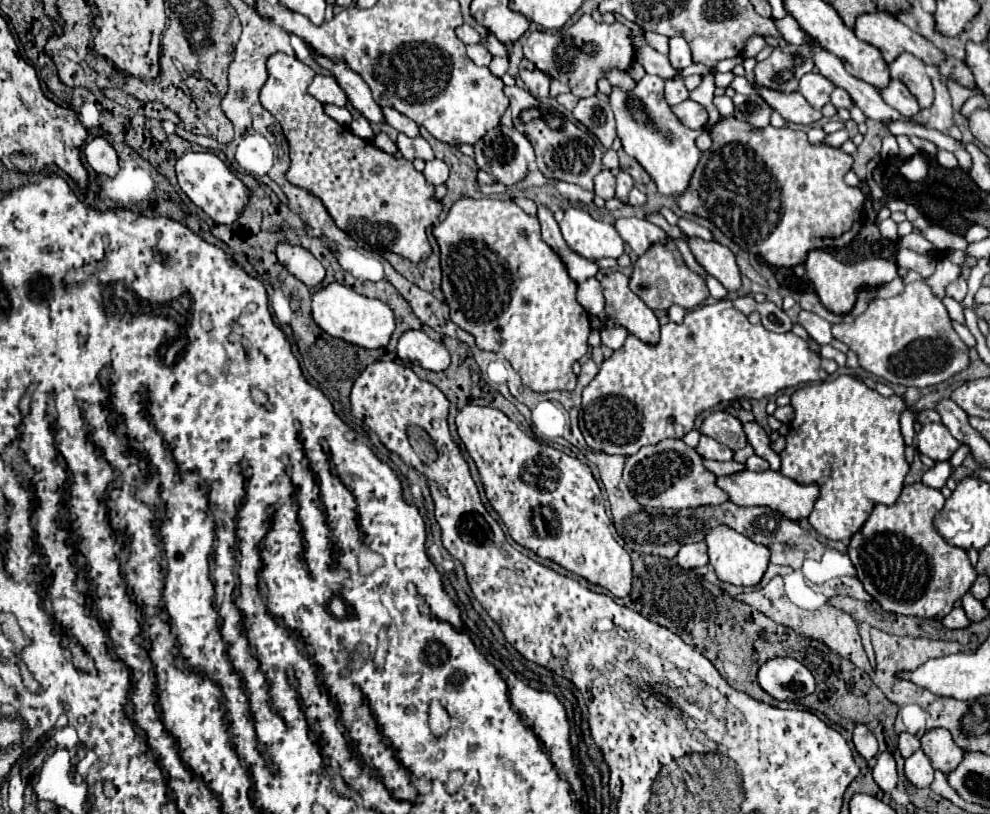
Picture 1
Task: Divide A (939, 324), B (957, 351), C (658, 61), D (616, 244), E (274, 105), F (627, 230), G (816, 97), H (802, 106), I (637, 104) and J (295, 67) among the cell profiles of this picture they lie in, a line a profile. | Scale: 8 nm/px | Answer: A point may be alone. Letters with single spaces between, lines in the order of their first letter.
A B
C
D
E J
F
G
H
I

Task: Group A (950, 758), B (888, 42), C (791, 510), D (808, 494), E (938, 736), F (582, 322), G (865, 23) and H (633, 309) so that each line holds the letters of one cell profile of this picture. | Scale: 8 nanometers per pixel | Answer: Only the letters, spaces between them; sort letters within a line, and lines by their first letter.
A E
B G
C D
F
H

